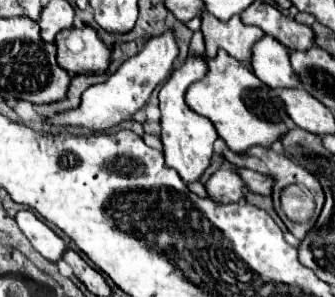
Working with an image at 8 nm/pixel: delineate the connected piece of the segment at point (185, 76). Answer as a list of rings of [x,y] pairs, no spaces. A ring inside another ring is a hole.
[[[190,55],[182,63],[182,67],[178,67],[170,75],[170,79],[162,85],[162,89],[158,93],[160,111],[162,111],[160,125],[162,125],[162,143],[164,143],[166,165],[176,169],[186,183],[196,181],[202,175],[202,171],[210,165],[210,159],[212,159],[212,153],[214,153],[214,141],[218,139],[218,133],[216,133],[214,125],[206,117],[194,113],[184,101],[184,95],[186,95],[188,87],[192,83],[204,79],[206,73],[208,73],[206,57],[204,55]]]

